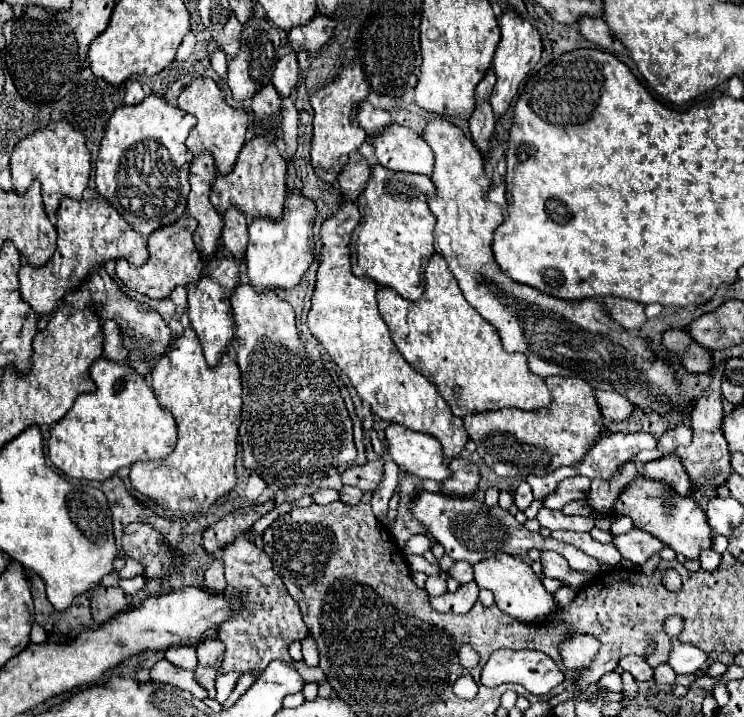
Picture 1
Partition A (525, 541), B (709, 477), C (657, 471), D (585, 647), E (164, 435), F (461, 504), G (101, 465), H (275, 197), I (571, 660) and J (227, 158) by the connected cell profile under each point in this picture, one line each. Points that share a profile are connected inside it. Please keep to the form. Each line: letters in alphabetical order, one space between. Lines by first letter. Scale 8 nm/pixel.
A F
B
C
D I
E G
H
J

